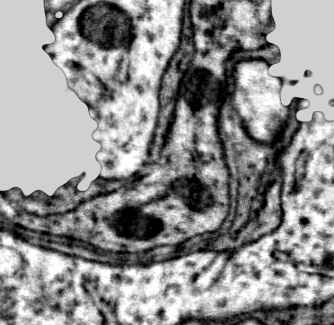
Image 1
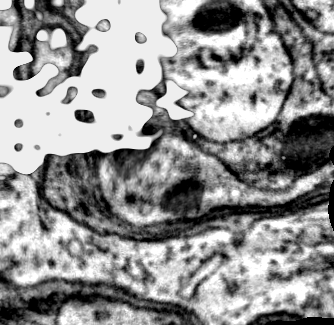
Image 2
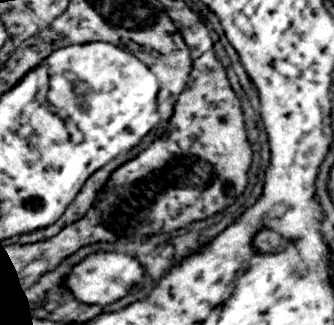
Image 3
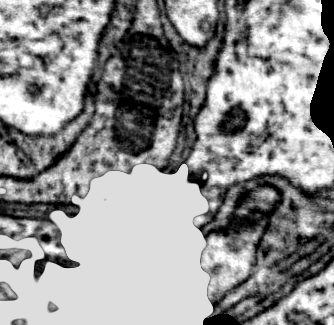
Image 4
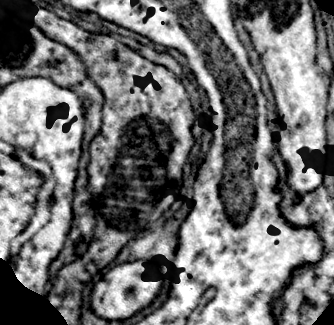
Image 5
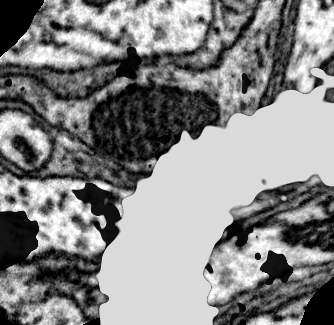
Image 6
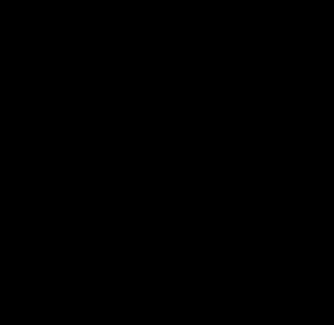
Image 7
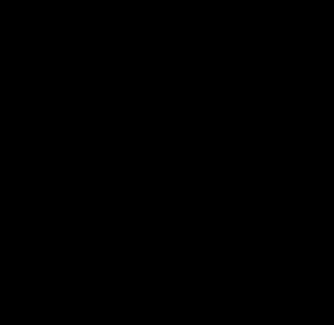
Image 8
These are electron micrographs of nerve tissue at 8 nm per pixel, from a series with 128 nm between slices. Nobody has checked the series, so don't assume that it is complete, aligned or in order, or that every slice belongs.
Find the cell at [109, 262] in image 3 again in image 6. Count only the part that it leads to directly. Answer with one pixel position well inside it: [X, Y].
[22, 141]

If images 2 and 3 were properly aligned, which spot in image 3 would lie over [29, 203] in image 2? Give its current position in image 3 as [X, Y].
[286, 271]

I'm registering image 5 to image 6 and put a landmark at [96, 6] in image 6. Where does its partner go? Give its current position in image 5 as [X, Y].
[14, 203]

